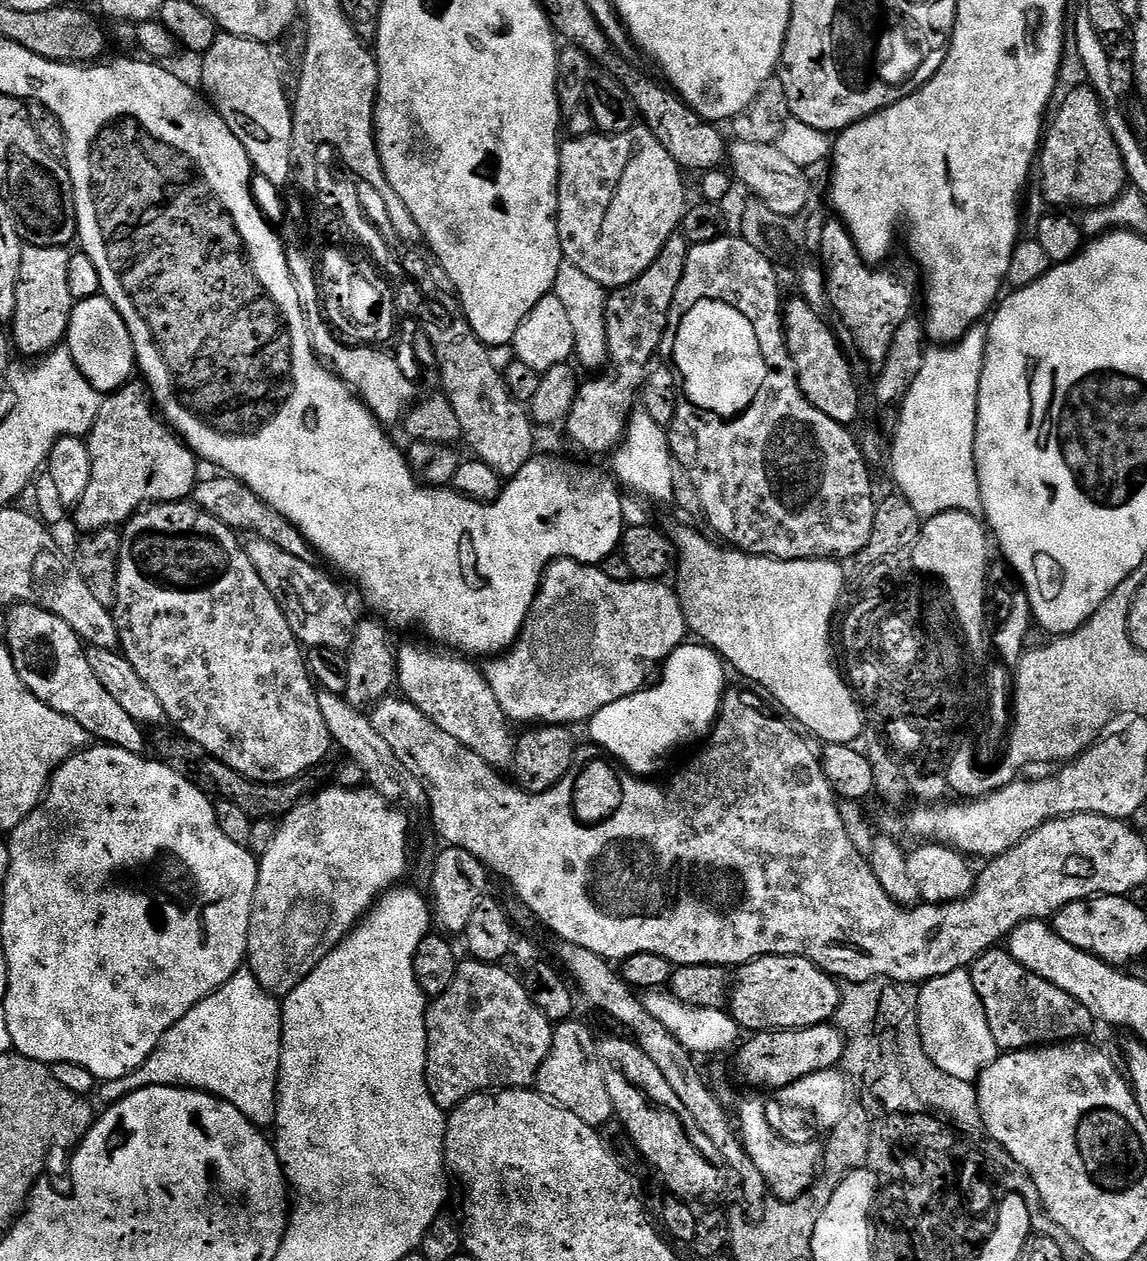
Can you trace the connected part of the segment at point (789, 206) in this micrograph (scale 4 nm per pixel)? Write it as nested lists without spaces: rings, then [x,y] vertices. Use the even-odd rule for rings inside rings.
[[[736,140],[730,148],[730,168],[735,179],[739,183],[741,180],[755,199],[765,203],[780,218],[797,217],[810,198],[810,182],[805,169],[790,162],[776,144],[764,144],[761,140]]]

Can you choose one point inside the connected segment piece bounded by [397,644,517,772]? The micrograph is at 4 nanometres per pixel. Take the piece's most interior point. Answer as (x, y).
(451, 691)

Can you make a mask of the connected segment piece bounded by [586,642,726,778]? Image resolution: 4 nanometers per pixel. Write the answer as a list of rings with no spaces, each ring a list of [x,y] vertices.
[[[685,642],[673,650],[664,661],[662,671],[664,681],[661,684],[653,683],[632,696],[610,702],[610,706],[602,706],[602,710],[598,710],[598,714],[594,714],[586,724],[595,747],[604,749],[613,761],[641,778],[655,777],[655,772],[667,762],[668,756],[674,755],[683,744],[692,744],[700,739],[703,741],[711,733],[716,717],[720,714],[720,701],[724,699],[726,691],[725,661],[720,659],[715,650],[700,642]]]

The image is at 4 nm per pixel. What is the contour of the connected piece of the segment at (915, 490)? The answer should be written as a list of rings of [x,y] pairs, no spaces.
[[[983,327],[971,328],[964,337],[951,346],[932,346],[924,353],[922,370],[918,370],[918,378],[914,378],[914,386],[910,388],[903,404],[899,407],[900,421],[896,424],[896,441],[893,439],[890,444],[890,464],[892,460],[892,476],[896,479],[899,495],[904,496],[914,510],[922,518],[937,516],[943,512],[969,512],[975,516],[983,517],[984,503],[982,502],[982,490],[976,473],[976,459],[974,458],[974,446],[976,445],[976,419],[978,418],[978,390],[980,379],[984,369],[984,347],[988,345],[988,333]]]

